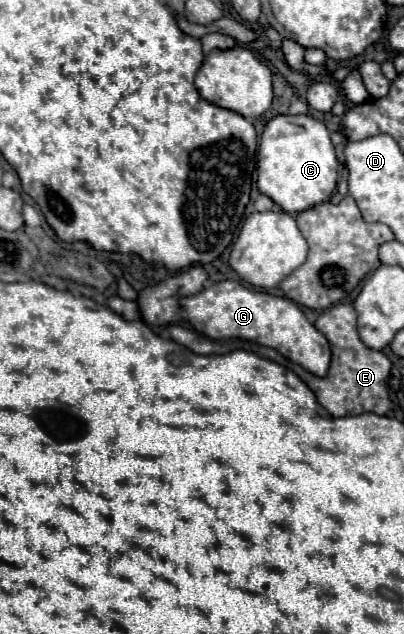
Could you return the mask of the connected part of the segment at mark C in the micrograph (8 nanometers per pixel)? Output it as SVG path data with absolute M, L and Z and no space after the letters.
M276 116L262 132L258 148L258 190L270 196L284 212L298 214L328 202L336 190L338 158L328 128L312 116Z

